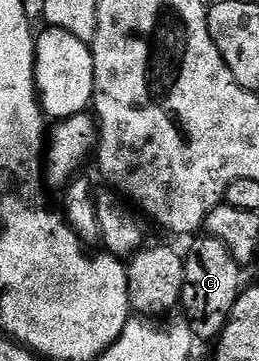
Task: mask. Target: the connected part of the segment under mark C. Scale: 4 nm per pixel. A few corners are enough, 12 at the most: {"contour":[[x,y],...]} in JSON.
{"contour":[[203,235],[186,252],[181,307],[216,342],[243,290],[242,266]]}

